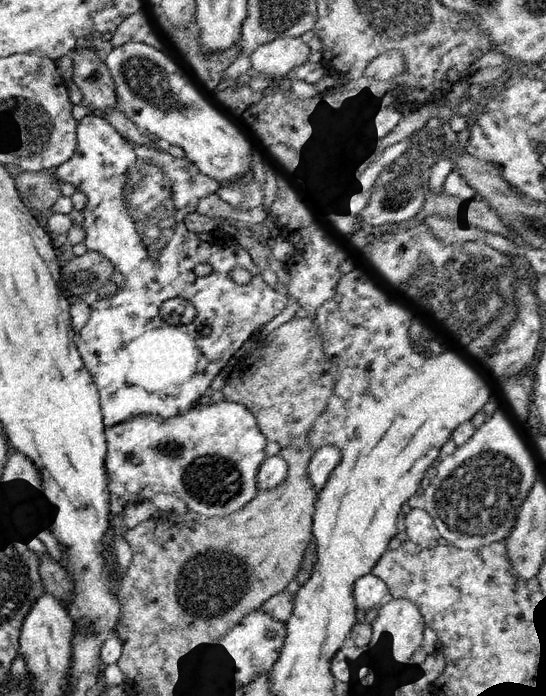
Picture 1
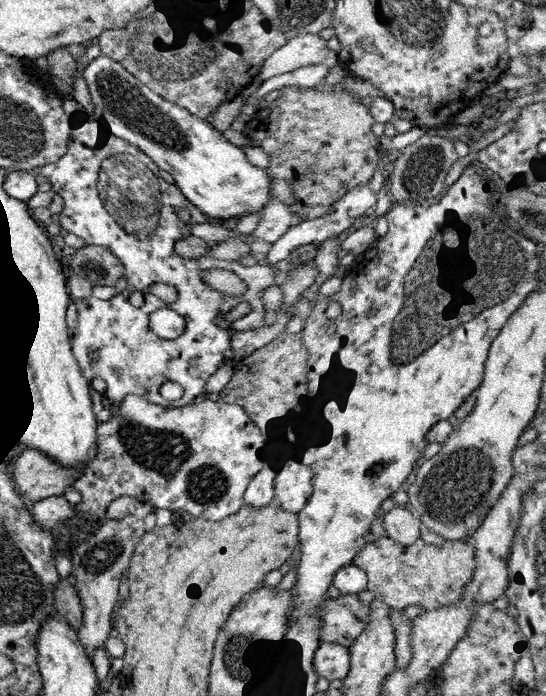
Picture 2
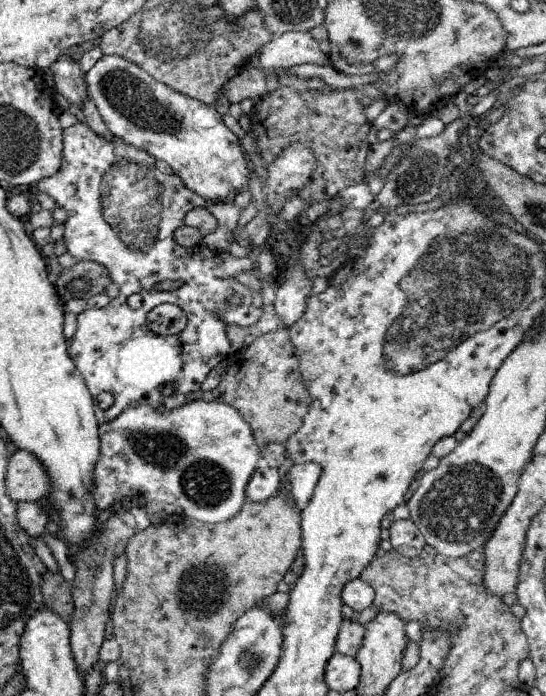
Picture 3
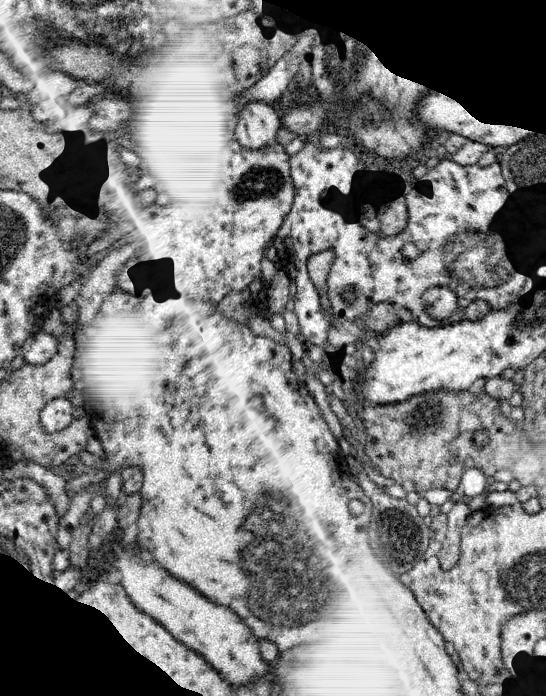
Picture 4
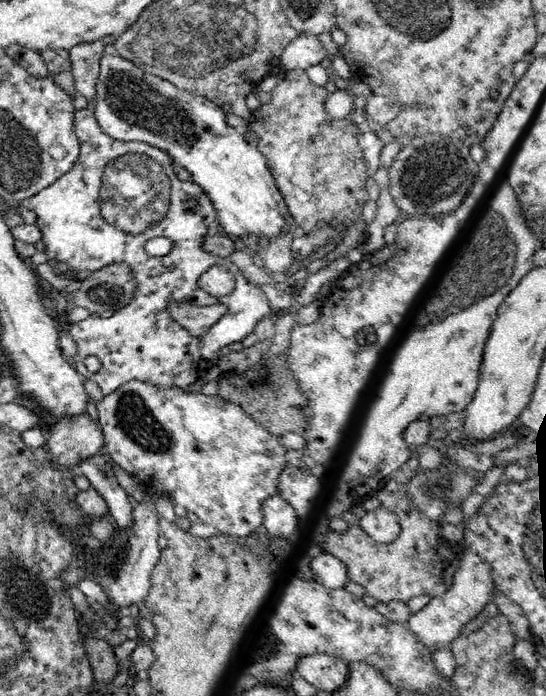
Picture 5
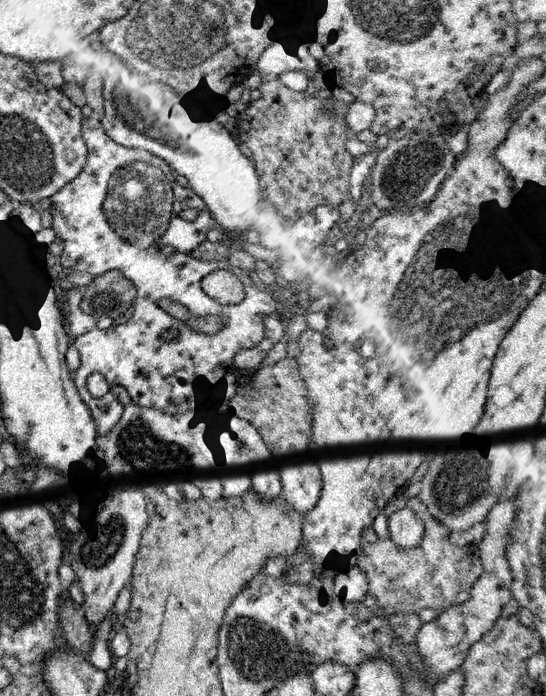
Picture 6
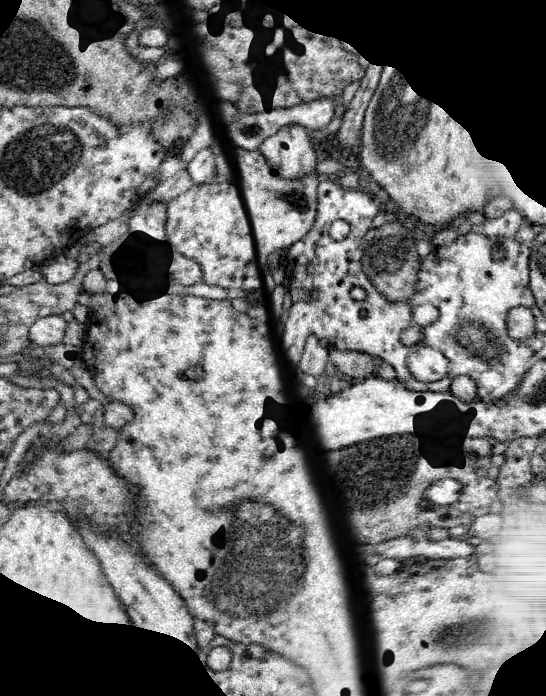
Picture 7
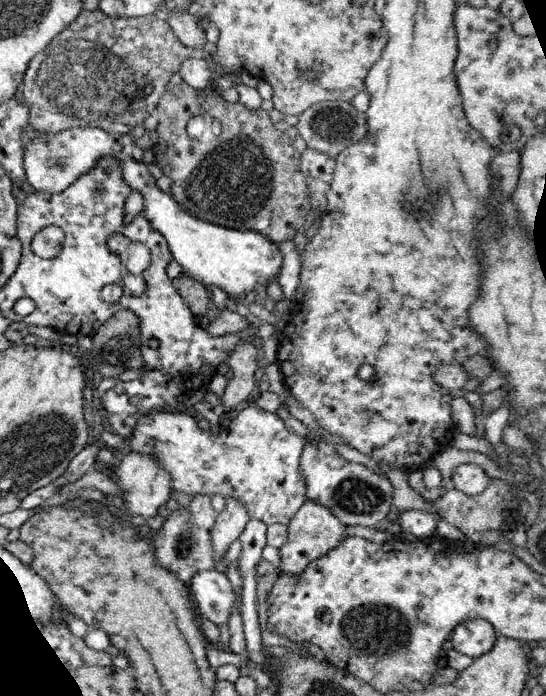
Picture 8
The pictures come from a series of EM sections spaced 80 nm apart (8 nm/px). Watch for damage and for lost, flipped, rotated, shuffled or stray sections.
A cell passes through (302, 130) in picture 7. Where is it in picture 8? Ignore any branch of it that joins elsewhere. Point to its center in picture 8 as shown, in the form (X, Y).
(144, 483)

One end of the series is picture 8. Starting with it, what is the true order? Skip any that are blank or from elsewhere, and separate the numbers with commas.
8, 7, 4, 5, 6, 2, 3, 1

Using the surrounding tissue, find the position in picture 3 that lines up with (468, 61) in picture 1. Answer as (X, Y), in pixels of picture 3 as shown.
(474, 56)

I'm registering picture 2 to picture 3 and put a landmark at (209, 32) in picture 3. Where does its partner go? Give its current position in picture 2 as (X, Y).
(203, 48)

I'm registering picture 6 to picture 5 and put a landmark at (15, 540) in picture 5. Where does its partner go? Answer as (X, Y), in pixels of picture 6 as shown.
(1, 529)

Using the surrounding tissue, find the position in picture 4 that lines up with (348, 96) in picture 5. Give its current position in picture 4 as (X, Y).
(476, 495)

